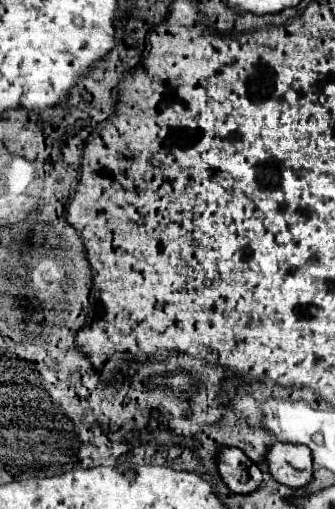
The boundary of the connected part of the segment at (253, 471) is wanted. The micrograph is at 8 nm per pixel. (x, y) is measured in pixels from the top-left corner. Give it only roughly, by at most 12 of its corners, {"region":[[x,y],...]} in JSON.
{"region":[[221,451],[221,477],[233,493],[259,489],[263,471],[241,451]]}

